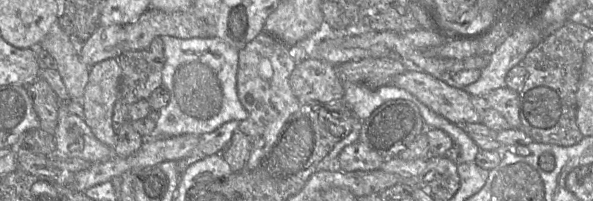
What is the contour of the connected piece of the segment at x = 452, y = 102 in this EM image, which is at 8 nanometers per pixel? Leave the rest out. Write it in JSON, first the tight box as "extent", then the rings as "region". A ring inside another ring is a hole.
{"extent":[391,71,480,124],"region":[[[405,71],[391,84],[404,89],[436,114],[455,124],[480,123],[471,96],[425,72]]]}

